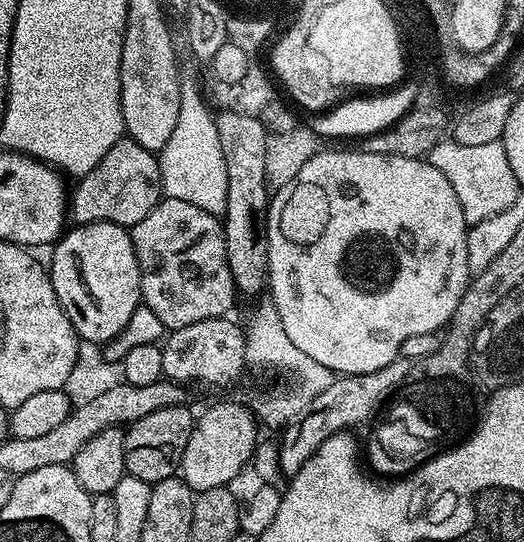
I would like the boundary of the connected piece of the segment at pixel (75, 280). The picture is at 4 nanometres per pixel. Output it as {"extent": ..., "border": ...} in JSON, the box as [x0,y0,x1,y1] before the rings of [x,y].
{"extent":[52,221,142,347],"border":[[[109,221],[76,225],[55,242],[52,251],[52,286],[76,336],[84,343],[93,341],[97,347],[113,341],[142,304],[140,268],[131,232]]]}

